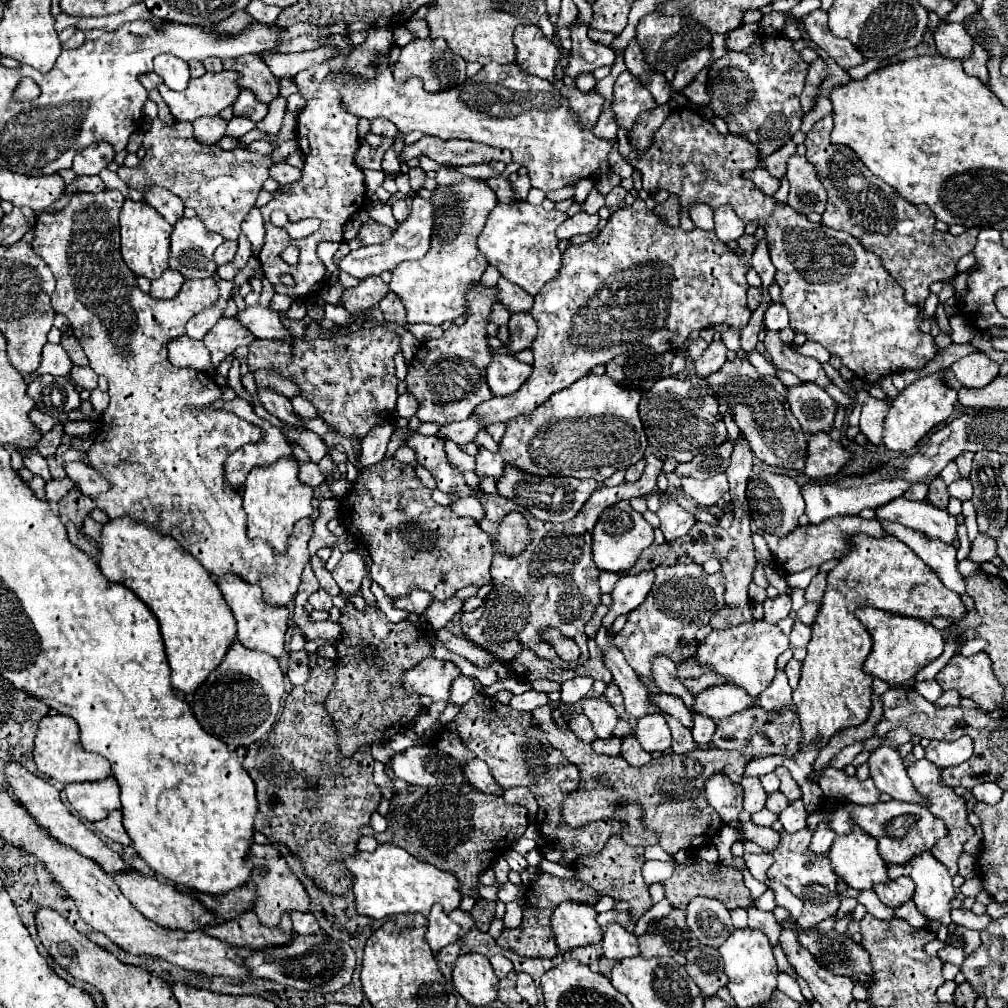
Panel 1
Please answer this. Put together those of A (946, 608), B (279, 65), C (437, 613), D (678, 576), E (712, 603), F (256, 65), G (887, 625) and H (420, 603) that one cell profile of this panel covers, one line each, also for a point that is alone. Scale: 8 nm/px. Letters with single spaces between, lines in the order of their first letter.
A
B
C
D E
F
G
H

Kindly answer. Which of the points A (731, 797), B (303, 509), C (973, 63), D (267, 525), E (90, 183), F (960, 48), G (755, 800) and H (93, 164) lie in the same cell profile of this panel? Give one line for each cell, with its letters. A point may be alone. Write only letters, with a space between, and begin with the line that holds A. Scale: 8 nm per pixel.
A
B D
C
E
F
G
H

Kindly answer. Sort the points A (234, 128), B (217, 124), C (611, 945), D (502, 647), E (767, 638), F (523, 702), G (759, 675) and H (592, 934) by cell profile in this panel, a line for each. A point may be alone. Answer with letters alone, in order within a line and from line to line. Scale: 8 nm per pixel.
A
B
C
D
E G
F
H

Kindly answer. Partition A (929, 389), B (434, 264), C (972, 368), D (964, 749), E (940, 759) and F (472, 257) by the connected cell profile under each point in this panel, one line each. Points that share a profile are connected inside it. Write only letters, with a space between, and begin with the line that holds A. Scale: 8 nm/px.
A
B F
C
D E

